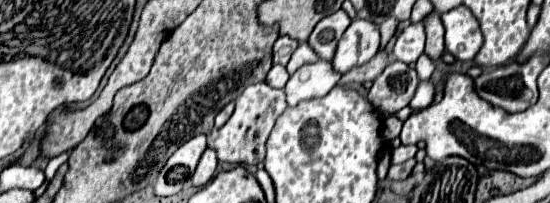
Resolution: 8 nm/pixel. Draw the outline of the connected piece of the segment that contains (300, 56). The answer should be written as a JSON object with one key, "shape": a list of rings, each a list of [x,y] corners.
{"shape":[[[302,43],[302,45],[298,45],[298,49],[292,53],[292,59],[288,61],[288,73],[292,75],[302,65],[314,63],[314,61],[318,61],[318,55],[314,53],[314,49],[308,43]]]}

